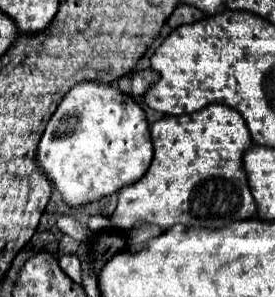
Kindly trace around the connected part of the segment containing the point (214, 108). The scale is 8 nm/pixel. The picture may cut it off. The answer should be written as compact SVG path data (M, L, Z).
M213 103L191 115L167 115L151 125L151 137L155 147L153 163L139 181L119 191L119 203L111 215L111 223L115 227L131 229L139 223L153 223L161 229L169 229L177 223L187 227L223 227L255 215L255 199L243 169L243 153L253 141L243 117L235 109Z

